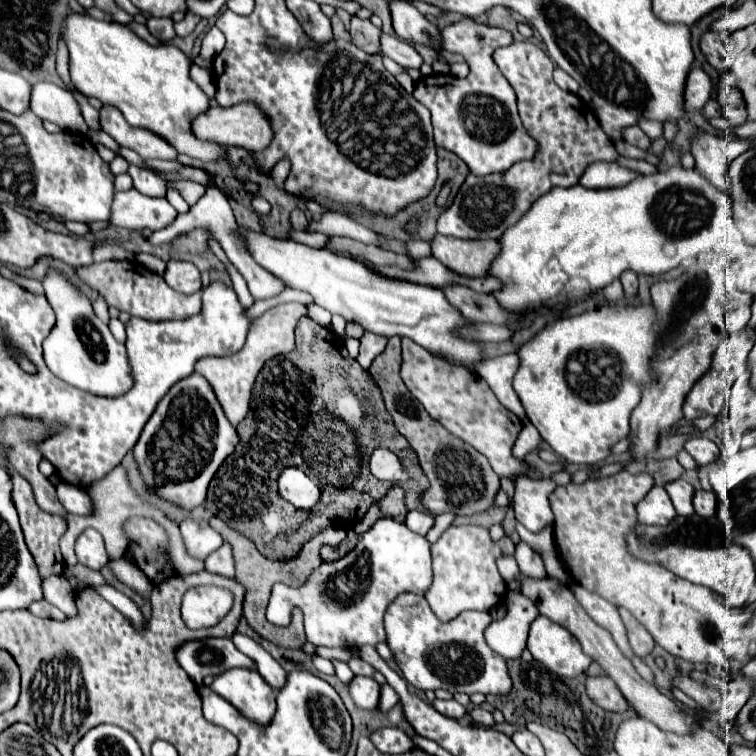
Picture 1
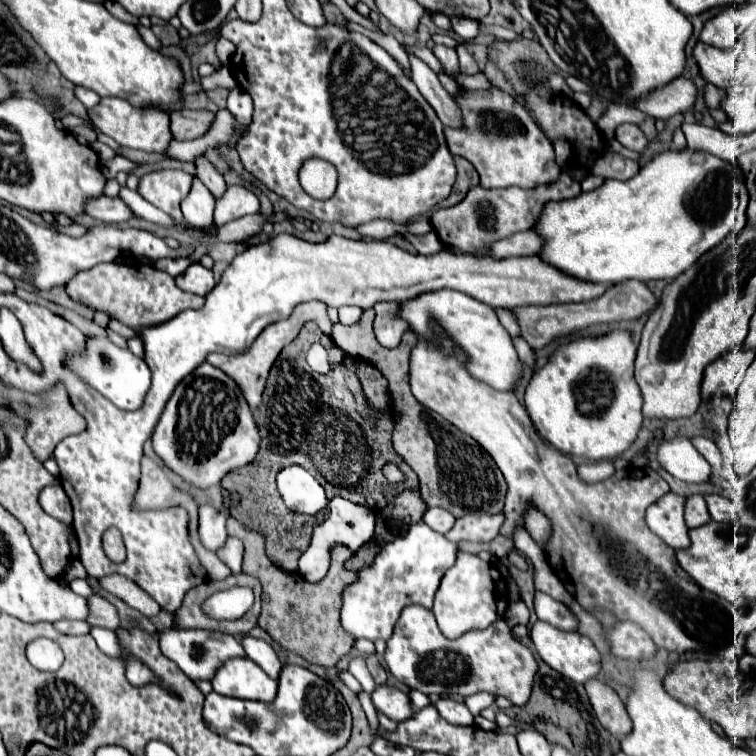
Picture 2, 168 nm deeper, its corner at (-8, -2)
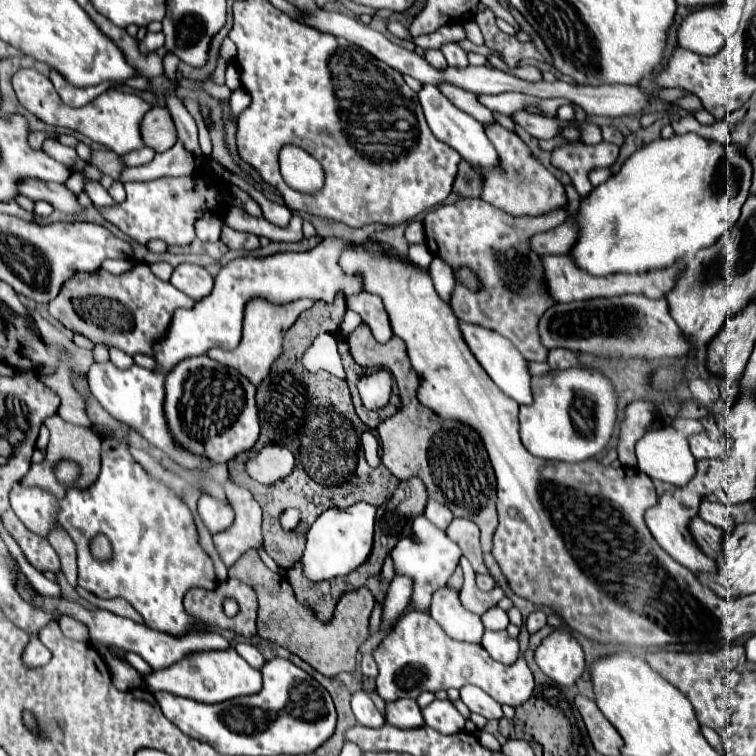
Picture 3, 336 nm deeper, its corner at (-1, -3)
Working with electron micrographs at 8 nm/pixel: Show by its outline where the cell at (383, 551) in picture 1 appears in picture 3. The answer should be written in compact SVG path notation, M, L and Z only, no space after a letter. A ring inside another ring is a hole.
M419 515L413 523L413 533L417 535L417 541L413 541L411 537L405 537L397 543L397 547L393 547L391 557L395 563L395 573L407 575L413 579L413 597L411 601L417 603L419 611L427 611L431 597L437 589L445 587L449 577L453 575L459 559L461 559L461 549L457 547L457 543L453 543L445 531L441 531L439 527L435 527L425 515Z

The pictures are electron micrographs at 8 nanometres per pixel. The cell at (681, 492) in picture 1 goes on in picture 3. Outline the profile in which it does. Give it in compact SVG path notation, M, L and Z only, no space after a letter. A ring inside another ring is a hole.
M695 517L691 521L691 535L705 555L723 555L725 533L721 529L717 529L717 527L701 521L699 517Z

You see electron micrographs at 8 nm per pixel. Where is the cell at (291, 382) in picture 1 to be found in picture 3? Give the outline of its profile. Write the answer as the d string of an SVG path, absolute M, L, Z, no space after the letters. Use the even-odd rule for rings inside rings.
M337 293L335 303L331 305L321 305L317 301L317 305L313 307L323 307L323 317L321 309L307 309L299 315L295 325L285 333L281 357L273 363L271 373L257 387L257 407L261 419L261 435L257 443L249 451L239 453L229 461L231 479L237 485L247 487L263 511L265 551L281 569L289 569L293 563L301 559L305 551L305 534L325 509L345 509L357 501L381 505L391 495L391 479L393 491L399 485L399 481L387 471L385 465L379 465L377 469L367 465L361 449L361 433L370 431L377 438L379 434L376 429L369 429L357 417L347 383L333 377L327 371L309 373L301 367L301 357L305 349L313 343L313 339L319 333L339 331L341 319L347 309L343 293ZM261 443L285 443L297 459L293 475L285 479L285 483L277 483L277 487L261 487L261 483L253 483L253 479L245 475L243 463L245 459L249 459L249 455L257 455L257 447L261 447ZM287 507L297 507L303 513L296 531L285 531L279 525L279 515Z

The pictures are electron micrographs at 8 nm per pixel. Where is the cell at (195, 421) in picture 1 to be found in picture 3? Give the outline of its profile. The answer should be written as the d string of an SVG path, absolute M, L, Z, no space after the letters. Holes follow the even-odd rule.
M207 355L189 357L167 373L165 391L165 417L169 417L169 429L181 447L189 447L189 451L197 451L213 463L219 463L247 451L257 441L255 385L237 369L227 369Z

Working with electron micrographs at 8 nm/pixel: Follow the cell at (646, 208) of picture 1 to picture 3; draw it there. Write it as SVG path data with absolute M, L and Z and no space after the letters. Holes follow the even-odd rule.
M695 133L673 135L669 139L659 137L653 143L637 149L623 163L619 173L611 175L581 201L577 213L577 223L581 229L579 243L571 249L571 255L577 259L581 269L599 277L609 273L641 273L665 269L677 259L683 259L685 255L691 257L699 249L713 245L737 223L741 207L749 197L751 179L751 163L733 143L718 144Z

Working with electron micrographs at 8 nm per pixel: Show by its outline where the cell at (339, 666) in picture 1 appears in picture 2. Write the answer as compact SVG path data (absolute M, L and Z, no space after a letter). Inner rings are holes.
M361 691L358 697L359 697L362 709L364 710L364 713L366 714L367 719L369 721L370 728L372 732L376 734L379 722L376 716L376 710L372 703L371 697L365 691Z

